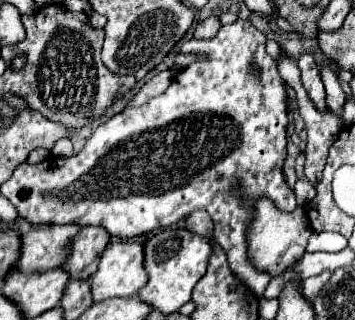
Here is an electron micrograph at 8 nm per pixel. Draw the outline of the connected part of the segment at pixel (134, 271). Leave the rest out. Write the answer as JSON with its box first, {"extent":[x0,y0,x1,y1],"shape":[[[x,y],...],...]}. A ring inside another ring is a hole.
{"extent":[90,240,146,302],"shape":[[[126,240],[106,246],[96,274],[90,278],[94,302],[114,296],[136,296],[146,286],[144,242]]]}

